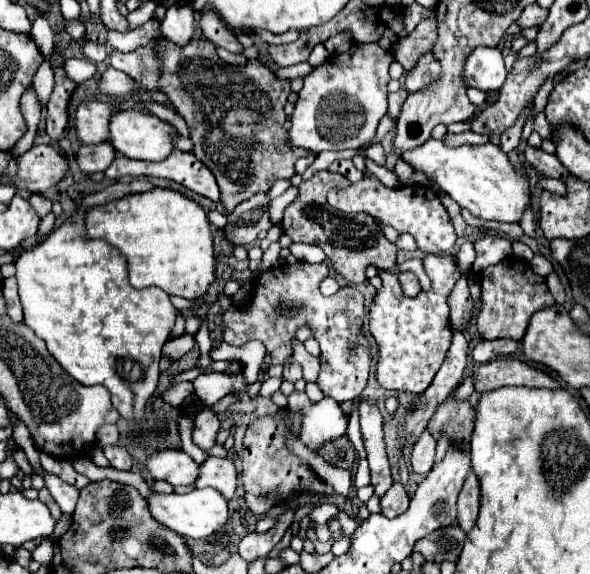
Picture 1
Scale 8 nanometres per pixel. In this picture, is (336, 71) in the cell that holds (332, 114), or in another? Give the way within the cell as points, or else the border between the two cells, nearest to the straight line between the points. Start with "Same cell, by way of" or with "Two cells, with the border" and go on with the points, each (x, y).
Same cell, by way of (334, 93)

